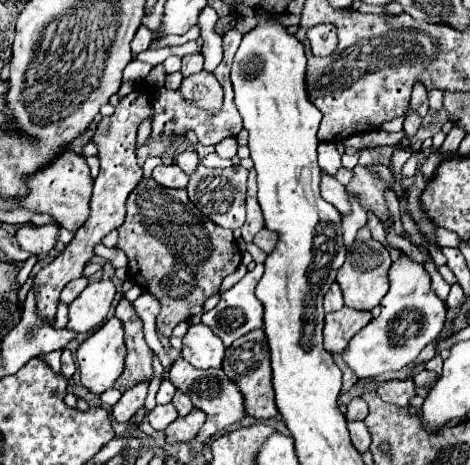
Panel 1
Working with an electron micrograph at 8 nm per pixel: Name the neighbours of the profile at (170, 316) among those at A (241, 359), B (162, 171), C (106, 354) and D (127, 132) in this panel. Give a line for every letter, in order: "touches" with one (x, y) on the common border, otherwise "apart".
A: apart
B: touches (166, 186)
C: apart
D: touches (126, 201)

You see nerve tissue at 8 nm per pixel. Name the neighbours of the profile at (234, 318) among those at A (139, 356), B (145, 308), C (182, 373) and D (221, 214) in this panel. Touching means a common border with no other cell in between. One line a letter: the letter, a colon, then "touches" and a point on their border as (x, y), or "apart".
A: apart
B: apart
C: apart
D: apart

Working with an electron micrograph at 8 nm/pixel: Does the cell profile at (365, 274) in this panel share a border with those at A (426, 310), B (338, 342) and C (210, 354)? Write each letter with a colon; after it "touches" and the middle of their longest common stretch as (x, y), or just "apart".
A: touches (388, 280)
B: touches (357, 308)
C: apart

